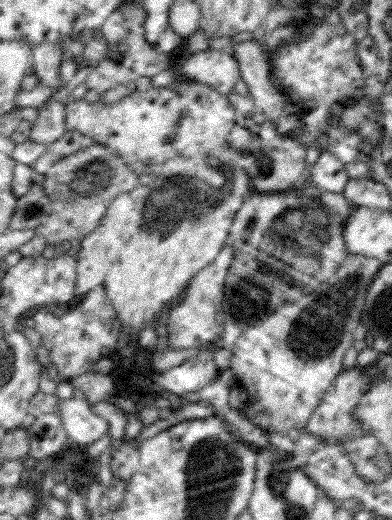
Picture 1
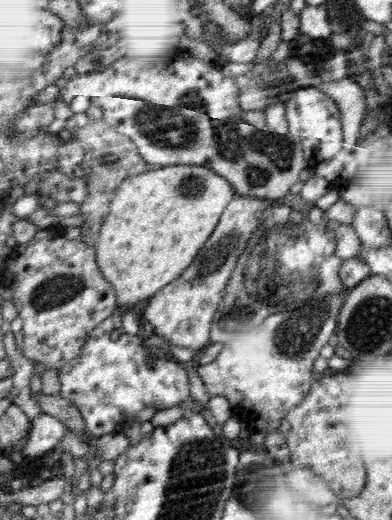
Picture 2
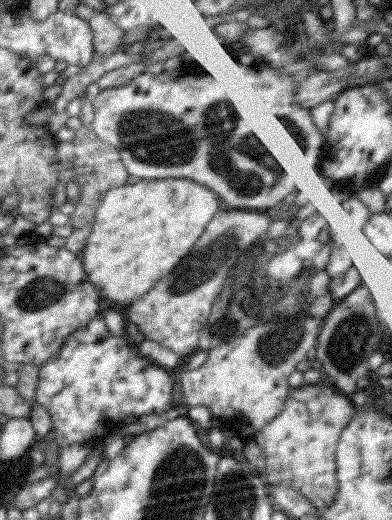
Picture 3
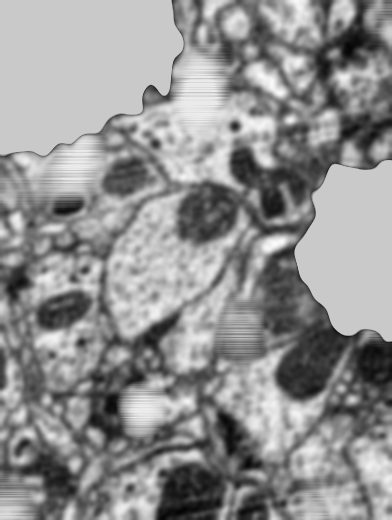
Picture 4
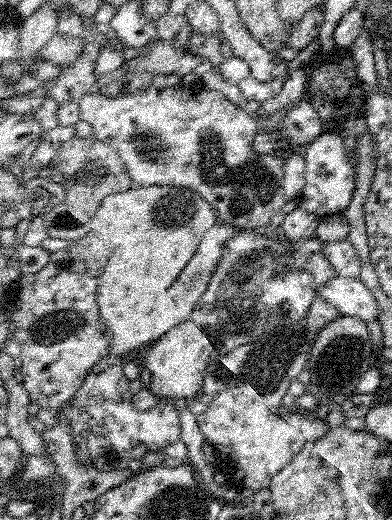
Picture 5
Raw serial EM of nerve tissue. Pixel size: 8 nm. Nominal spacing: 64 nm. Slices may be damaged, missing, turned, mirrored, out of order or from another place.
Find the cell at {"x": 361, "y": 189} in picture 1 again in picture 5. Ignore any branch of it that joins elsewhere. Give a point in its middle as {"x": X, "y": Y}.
{"x": 343, "y": 256}

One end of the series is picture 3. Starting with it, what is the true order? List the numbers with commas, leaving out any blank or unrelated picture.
3, 2, 5, 4, 1

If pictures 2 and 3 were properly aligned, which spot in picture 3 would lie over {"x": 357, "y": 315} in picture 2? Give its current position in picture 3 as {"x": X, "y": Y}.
{"x": 338, "y": 332}

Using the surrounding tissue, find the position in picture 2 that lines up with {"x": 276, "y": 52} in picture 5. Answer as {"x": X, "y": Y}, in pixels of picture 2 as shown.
{"x": 247, "y": 13}

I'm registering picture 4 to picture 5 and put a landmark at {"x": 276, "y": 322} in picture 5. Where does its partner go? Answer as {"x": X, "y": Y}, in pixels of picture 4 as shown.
{"x": 314, "y": 320}

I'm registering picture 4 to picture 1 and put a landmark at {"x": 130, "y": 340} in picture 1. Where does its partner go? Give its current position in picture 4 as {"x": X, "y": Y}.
{"x": 120, "y": 362}

